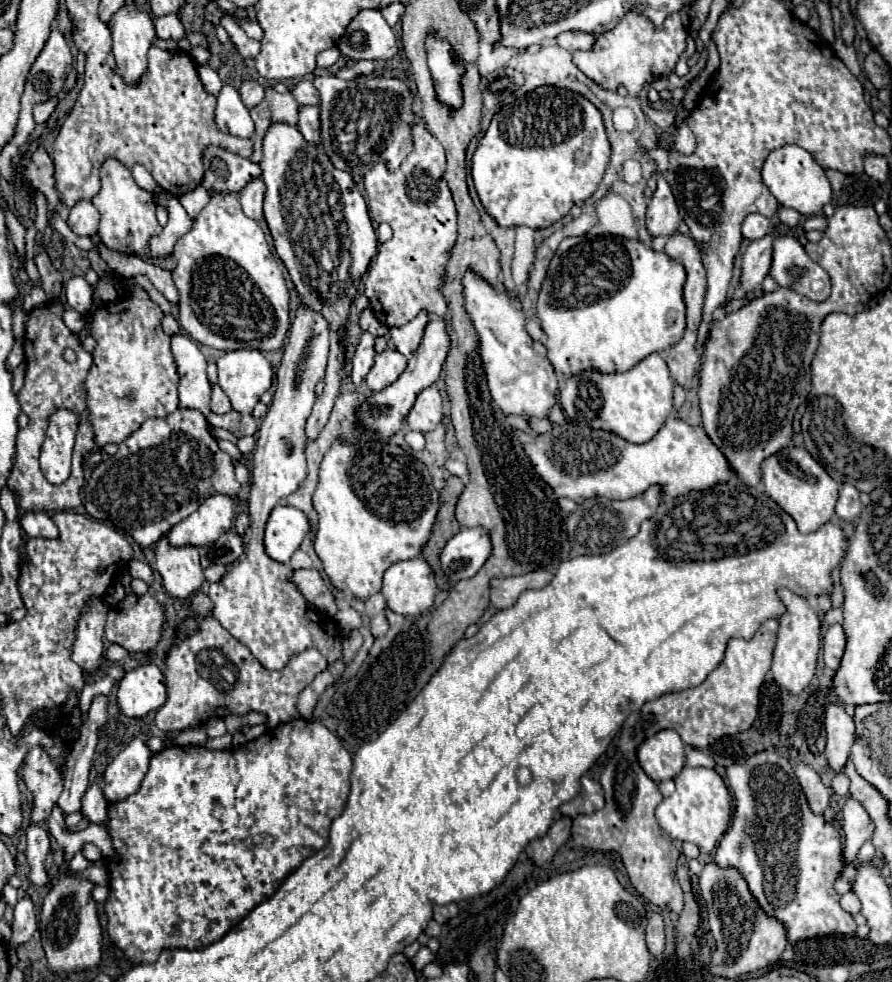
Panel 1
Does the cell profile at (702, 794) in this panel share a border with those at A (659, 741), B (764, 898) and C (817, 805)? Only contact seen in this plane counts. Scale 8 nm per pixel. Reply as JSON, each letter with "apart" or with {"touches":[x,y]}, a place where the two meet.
{"A":{"touches":[678,773]},"B":{"touches":[730,819]},"C":"apart"}

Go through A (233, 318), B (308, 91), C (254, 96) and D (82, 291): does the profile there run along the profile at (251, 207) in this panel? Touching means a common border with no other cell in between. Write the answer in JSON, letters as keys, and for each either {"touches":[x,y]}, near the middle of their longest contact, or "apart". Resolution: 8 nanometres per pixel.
{"A":{"touches":[243,210]},"B":"apart","C":"apart","D":"apart"}

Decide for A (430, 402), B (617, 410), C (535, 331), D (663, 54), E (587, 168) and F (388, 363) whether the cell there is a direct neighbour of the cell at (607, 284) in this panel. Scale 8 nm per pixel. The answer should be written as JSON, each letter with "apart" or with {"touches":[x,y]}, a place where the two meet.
{"A":"apart","B":{"touches":[616,371]},"C":{"touches":[540,325]},"D":"apart","E":"apart","F":"apart"}

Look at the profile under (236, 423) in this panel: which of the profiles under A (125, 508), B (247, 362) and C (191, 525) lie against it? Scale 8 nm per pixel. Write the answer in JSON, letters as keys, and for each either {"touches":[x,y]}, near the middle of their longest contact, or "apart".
{"A":{"touches":[208,421]},"B":{"touches":[239,411]},"C":"apart"}

